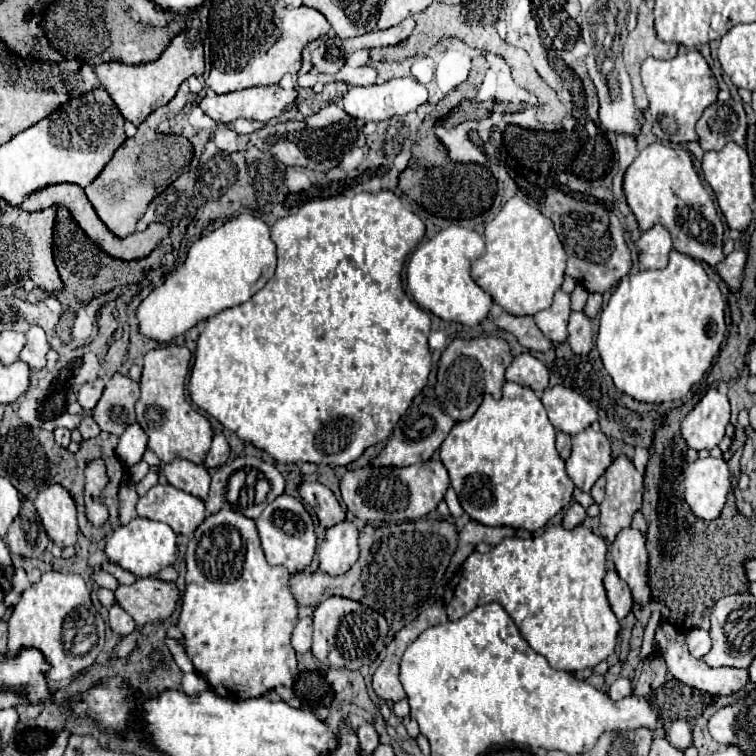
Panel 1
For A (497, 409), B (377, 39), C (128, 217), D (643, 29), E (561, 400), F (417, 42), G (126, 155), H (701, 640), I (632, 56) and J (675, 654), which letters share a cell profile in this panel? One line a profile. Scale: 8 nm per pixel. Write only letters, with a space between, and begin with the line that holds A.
A
B
C G
D I
E
F
H
J

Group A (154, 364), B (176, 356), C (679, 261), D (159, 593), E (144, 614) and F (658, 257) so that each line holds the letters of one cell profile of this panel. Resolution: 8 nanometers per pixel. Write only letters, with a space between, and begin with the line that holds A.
A B
C
D E
F

